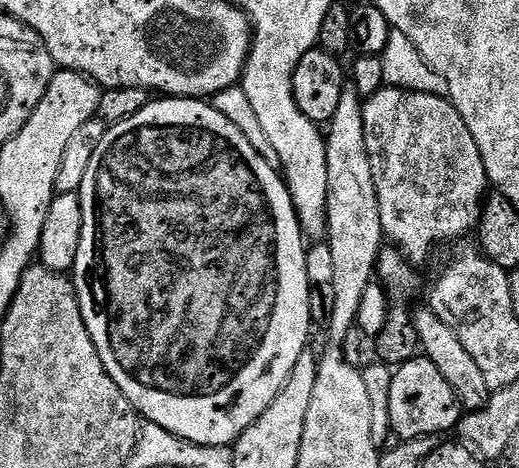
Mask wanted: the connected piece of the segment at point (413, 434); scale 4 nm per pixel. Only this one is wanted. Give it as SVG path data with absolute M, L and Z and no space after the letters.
M419 355L393 370L388 415L391 416L390 432L400 435L403 441L411 441L417 437L437 438L438 433L457 430L464 410L456 399L456 391L448 387L448 379L440 375L436 363Z

